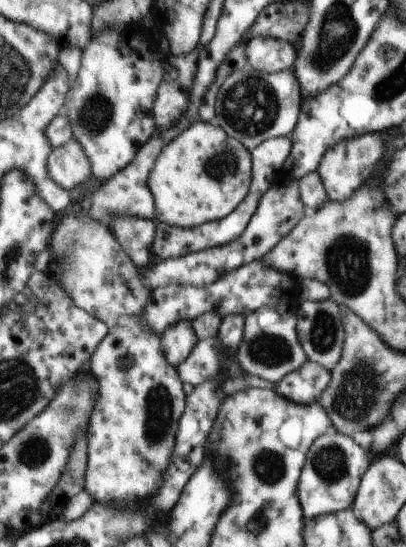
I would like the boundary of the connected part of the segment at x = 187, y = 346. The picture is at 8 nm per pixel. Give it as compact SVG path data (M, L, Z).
M181 320L165 328L161 335L161 350L167 358L167 364L177 368L193 352L199 338L193 330L193 321Z

